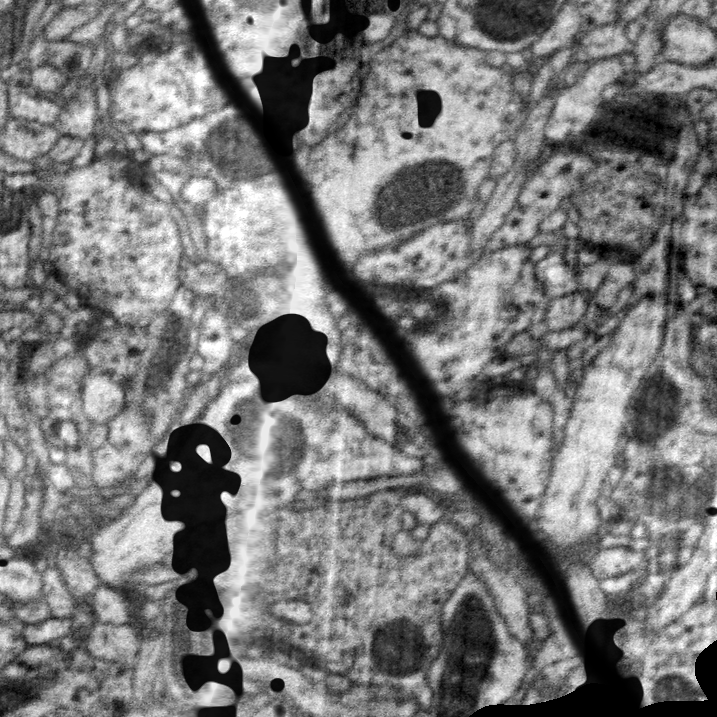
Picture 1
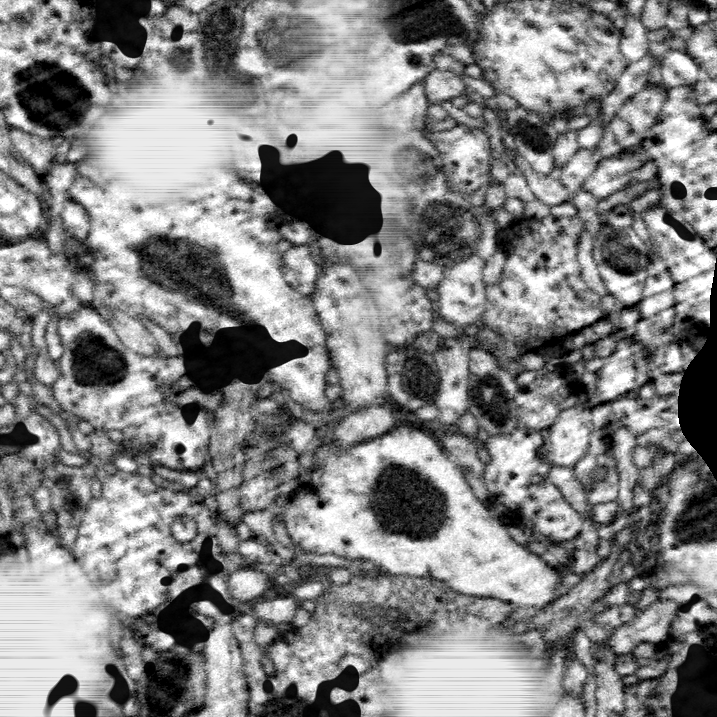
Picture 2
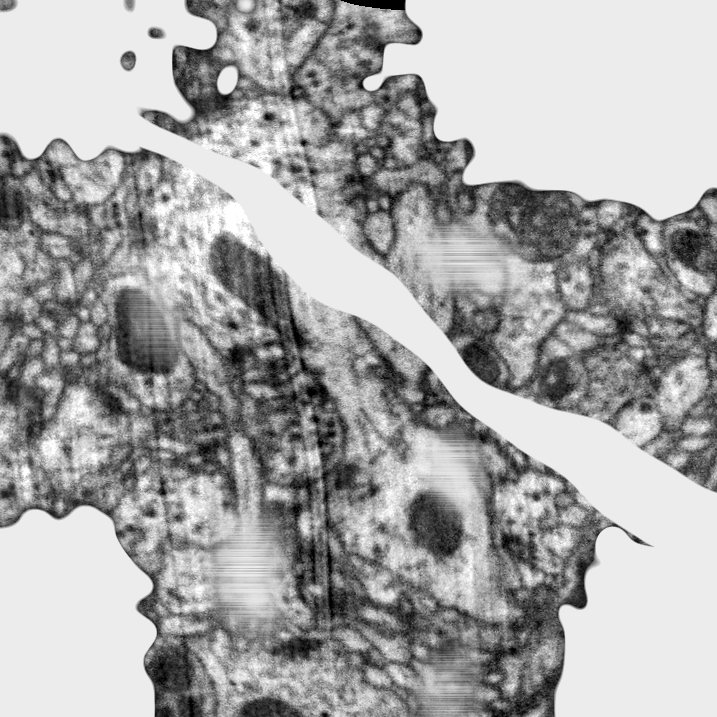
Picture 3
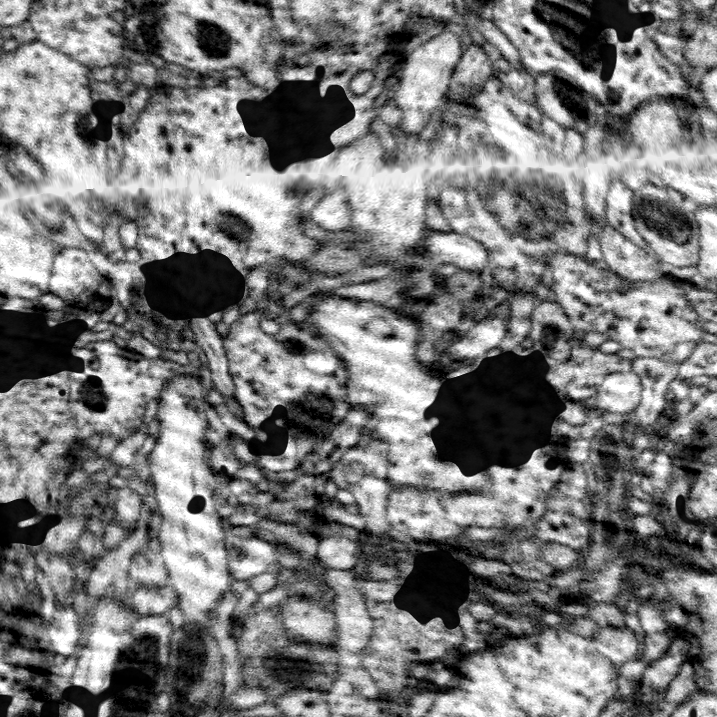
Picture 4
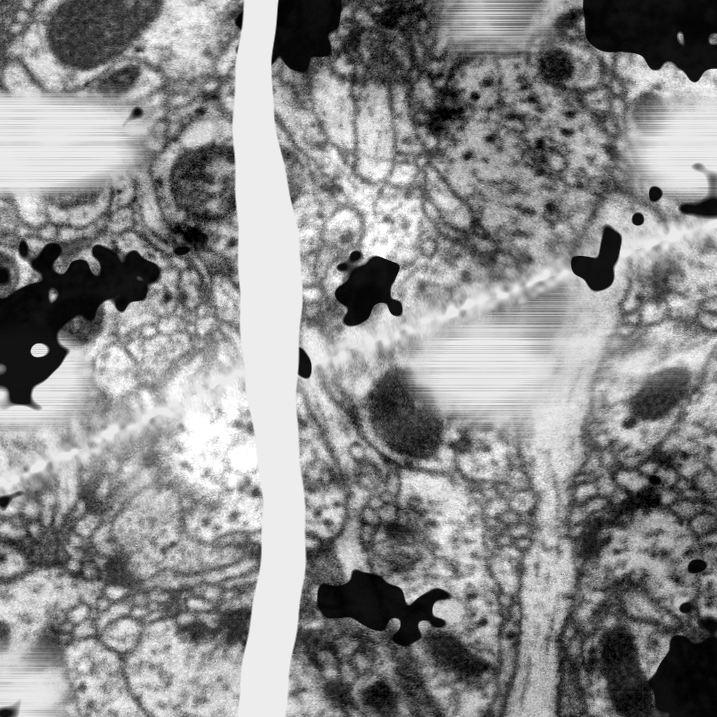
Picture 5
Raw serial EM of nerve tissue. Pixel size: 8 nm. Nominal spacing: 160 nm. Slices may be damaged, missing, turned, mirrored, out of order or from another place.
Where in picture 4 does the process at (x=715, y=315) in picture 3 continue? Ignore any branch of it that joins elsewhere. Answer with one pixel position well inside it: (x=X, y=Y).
(x=713, y=224)

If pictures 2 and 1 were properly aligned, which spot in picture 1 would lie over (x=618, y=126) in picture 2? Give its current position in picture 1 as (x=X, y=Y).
(x=0, y=83)

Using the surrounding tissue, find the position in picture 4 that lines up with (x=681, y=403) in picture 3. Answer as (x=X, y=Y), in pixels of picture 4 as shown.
(x=668, y=378)

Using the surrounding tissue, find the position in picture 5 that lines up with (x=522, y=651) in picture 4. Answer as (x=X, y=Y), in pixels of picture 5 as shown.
(x=197, y=648)

